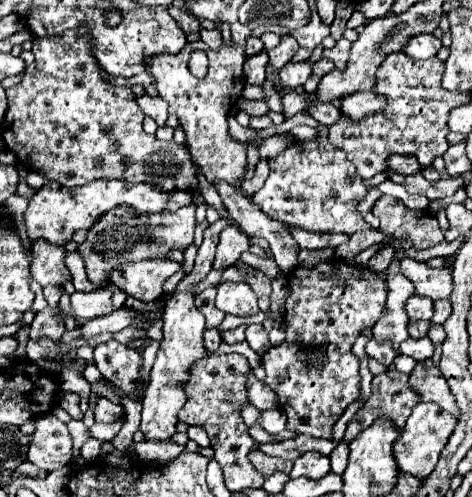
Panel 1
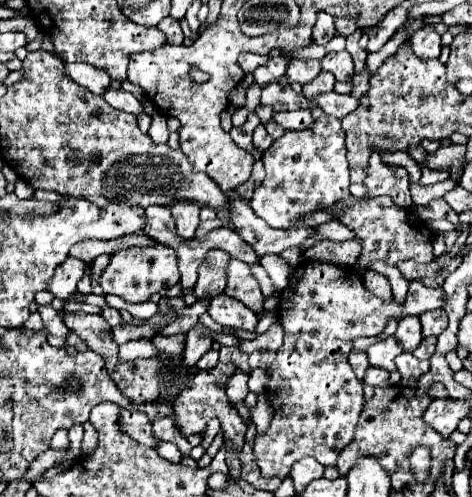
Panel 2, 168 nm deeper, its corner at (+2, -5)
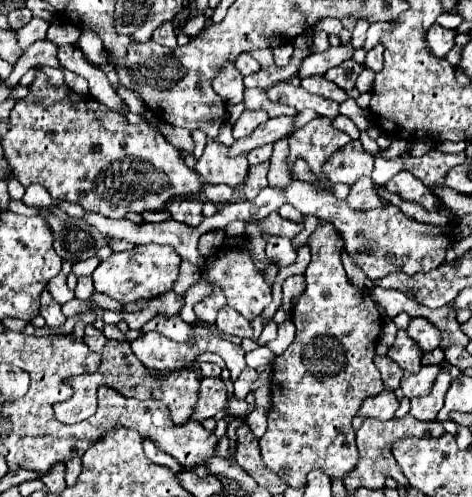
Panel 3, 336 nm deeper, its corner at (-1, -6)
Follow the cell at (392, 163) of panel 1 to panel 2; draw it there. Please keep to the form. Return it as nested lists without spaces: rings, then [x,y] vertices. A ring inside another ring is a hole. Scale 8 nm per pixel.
[[[373,151],[368,163],[368,177],[364,181],[370,197],[376,195],[390,195],[392,201],[404,209],[412,207],[412,197],[408,189],[410,177],[408,171],[400,165],[390,165],[382,161],[382,157]]]

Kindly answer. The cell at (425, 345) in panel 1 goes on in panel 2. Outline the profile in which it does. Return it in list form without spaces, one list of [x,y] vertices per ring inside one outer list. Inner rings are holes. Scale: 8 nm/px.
[[[402,353],[396,357],[396,367],[402,373],[402,381],[406,381],[410,375],[420,377],[422,373],[426,373],[430,369],[430,361],[420,361],[416,359],[412,353]]]

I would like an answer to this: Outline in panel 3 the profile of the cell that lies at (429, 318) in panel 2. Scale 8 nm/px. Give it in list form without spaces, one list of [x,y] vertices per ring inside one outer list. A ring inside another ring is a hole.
[[[413,318],[407,328],[407,334],[411,334],[415,344],[419,344],[419,348],[423,352],[431,352],[431,350],[439,348],[441,334],[439,334],[439,330],[435,330],[435,326],[427,318]]]

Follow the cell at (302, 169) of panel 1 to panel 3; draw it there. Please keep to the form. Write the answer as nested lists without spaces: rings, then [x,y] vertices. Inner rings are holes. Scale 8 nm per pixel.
[[[315,118],[305,128],[297,130],[289,138],[289,166],[293,166],[295,158],[303,158],[315,174],[321,172],[323,162],[343,146],[351,142],[349,134],[335,130],[329,118]]]

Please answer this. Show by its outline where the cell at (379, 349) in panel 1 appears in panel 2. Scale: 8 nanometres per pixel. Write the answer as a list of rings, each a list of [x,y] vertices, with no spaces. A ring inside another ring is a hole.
[[[370,365],[368,369],[366,369],[366,377],[364,377],[364,383],[366,385],[374,385],[374,387],[384,387],[384,385],[388,385],[388,377],[390,377],[390,373],[386,371],[386,369],[376,369],[374,365]]]

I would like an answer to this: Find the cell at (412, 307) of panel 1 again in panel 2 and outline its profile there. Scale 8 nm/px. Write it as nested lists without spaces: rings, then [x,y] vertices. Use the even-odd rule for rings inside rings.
[[[410,315],[410,317],[404,317],[400,323],[398,323],[398,329],[396,329],[396,339],[402,343],[404,351],[410,353],[416,349],[416,345],[422,341],[422,333],[420,333],[420,319],[416,315]]]

